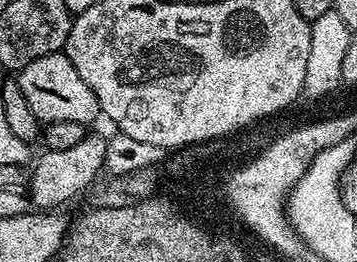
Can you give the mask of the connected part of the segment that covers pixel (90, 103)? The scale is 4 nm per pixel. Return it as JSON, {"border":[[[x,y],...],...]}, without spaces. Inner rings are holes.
{"border":[[[62,50],[54,54],[46,54],[46,58],[38,58],[38,62],[30,62],[18,73],[18,81],[30,110],[36,115],[37,120],[45,125],[54,122],[78,122],[88,126],[95,116],[101,115],[98,98],[94,98],[94,90],[86,86],[86,82],[74,70],[74,62]]]}

